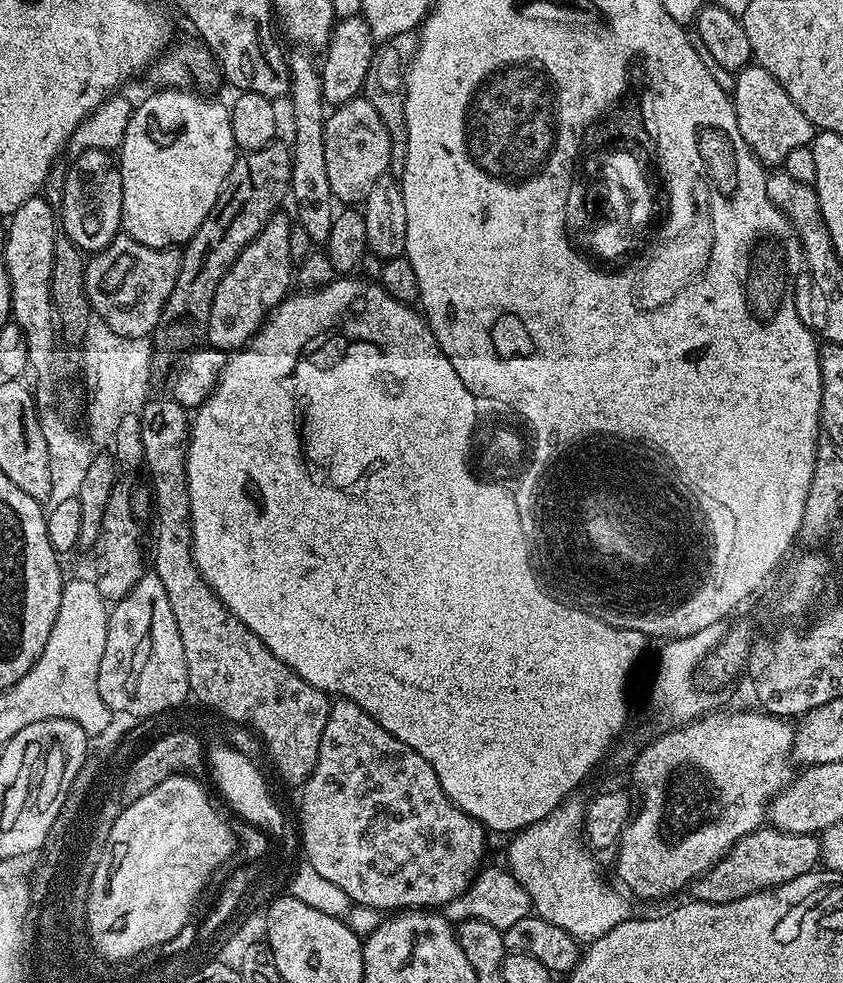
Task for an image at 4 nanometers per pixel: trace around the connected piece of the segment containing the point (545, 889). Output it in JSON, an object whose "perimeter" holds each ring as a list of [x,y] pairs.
{"perimeter":[[[576,799],[563,800],[555,810],[546,814],[546,818],[542,818],[531,824],[529,828],[515,833],[509,839],[512,841],[508,844],[506,868],[519,878],[528,876],[529,881],[527,880],[526,887],[531,896],[531,907],[534,909],[535,915],[541,916],[542,919],[554,926],[562,926],[562,930],[566,930],[578,942],[591,942],[602,938],[602,934],[614,930],[614,926],[630,919],[630,912],[628,912],[629,897],[619,887],[616,887],[617,889],[611,888],[600,877],[600,868],[596,865],[595,858],[579,848],[580,840],[582,844],[586,804],[583,799],[581,801]]]}

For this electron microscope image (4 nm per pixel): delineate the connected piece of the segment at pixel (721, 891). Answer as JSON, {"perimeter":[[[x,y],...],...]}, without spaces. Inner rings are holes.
{"perimeter":[[[761,826],[743,836],[713,868],[696,877],[690,885],[690,896],[692,900],[711,904],[734,902],[738,898],[746,898],[755,892],[790,882],[813,871],[820,863],[820,841],[816,836]]]}

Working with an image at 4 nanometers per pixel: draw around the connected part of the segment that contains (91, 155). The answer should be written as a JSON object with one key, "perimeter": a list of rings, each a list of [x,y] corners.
{"perimeter":[[[84,151],[71,161],[64,176],[64,212],[62,208],[62,232],[87,253],[100,251],[107,246],[122,228],[122,188],[120,169],[115,159],[104,151]]]}

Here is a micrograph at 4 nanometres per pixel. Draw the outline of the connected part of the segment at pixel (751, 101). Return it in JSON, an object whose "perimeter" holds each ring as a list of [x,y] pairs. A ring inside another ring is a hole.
{"perimeter":[[[749,66],[735,73],[736,88],[730,93],[730,103],[736,112],[738,130],[752,148],[756,159],[765,166],[783,165],[786,154],[795,148],[807,148],[816,139],[817,128],[810,118],[790,102],[790,94],[766,71],[759,66]]]}

